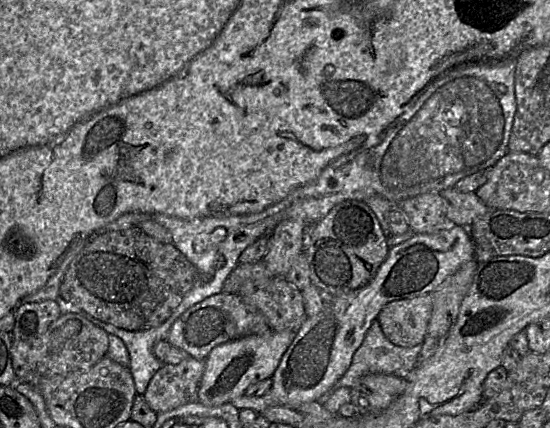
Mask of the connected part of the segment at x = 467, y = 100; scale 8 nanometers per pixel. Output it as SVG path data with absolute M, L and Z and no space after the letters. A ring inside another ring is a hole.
M516 59L494 63L467 63L449 69L435 78L417 98L415 103L393 122L385 127L377 137L370 137L357 149L341 155L330 162L312 183L297 187L280 202L267 207L259 213L248 215L230 216L205 216L193 219L181 219L163 214L125 213L104 225L96 231L116 231L131 227L140 227L141 223L153 219L167 228L173 238L173 245L197 268L203 281L194 287L183 297L179 306L171 316L162 324L145 330L129 331L112 324L105 323L83 311L74 304L58 297L58 303L62 314L78 314L94 325L102 328L108 334L113 334L123 340L129 352L129 369L132 374L137 394L143 394L154 374L163 363L154 354L154 345L160 340L166 340L174 322L190 307L203 301L207 297L222 292L225 280L238 264L241 253L257 239L265 235L271 235L275 227L283 220L297 219L307 226L318 223L337 204L346 200L365 201L371 196L381 196L396 205L403 200L425 193L440 193L442 190L452 188L456 182L481 170L489 170L501 157L508 152L508 142L512 130L514 115L516 113L515 99L515 67ZM217 228L226 230L225 239L204 252L196 252L194 240L200 234L210 236Z

